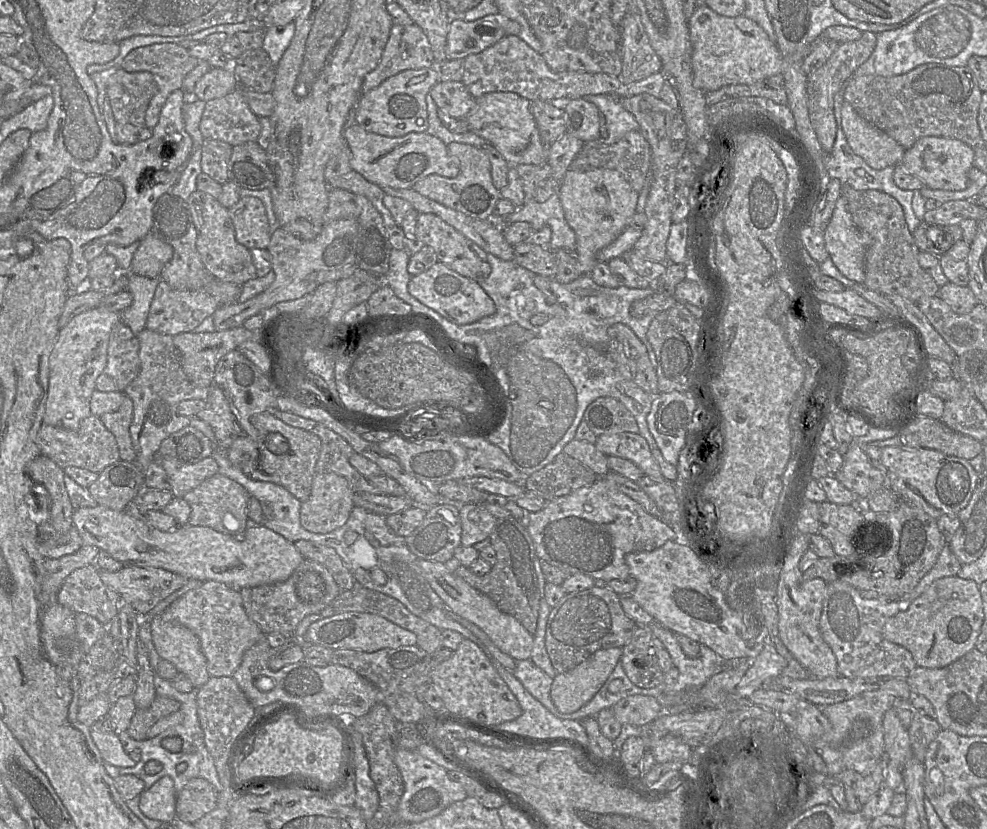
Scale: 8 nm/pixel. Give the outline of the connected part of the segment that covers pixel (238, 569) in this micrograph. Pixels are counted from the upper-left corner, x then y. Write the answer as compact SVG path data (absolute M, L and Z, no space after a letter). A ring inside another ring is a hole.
M99 504L75 509L72 519L83 545L96 546L108 552L124 566L162 568L186 579L222 582L237 590L284 582L304 560L293 543L264 525L249 527L236 535L189 524L161 531L126 511L112 510Z

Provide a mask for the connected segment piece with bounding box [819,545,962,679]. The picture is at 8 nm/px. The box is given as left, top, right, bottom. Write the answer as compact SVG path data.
M945 545L930 571L910 592L900 596L884 596L873 591L861 591L841 581L827 583L819 629L822 638L836 657L839 676L906 679L917 665L906 648L892 643L882 636L883 627L889 618L900 611L907 610L910 604L935 580L956 576L961 567L962 564L953 554L949 545Z

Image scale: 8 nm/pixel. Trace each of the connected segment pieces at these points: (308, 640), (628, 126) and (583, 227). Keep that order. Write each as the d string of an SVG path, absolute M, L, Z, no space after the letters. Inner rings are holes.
M347 612L324 618L311 624L305 636L304 644L315 644L332 650L347 649L373 653L381 649L396 649L401 646L416 645L416 635L389 620L370 613Z
M616 94L588 95L584 97L584 99L593 103L605 116L608 135L602 140L604 145L611 145L615 143L630 131L640 131L640 126L635 117L620 104Z
M597 168L588 171L569 169L557 189L565 219L576 236L575 256L583 274L589 274L598 262L597 254L610 245L628 226L628 219L636 213L639 193L633 190L621 173L612 169Z

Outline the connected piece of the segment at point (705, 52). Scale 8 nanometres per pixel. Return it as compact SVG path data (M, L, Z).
M699 4L688 20L688 28L695 88L711 92L726 85L752 85L772 76L782 76L783 57L776 43L753 20L743 15L722 16Z

